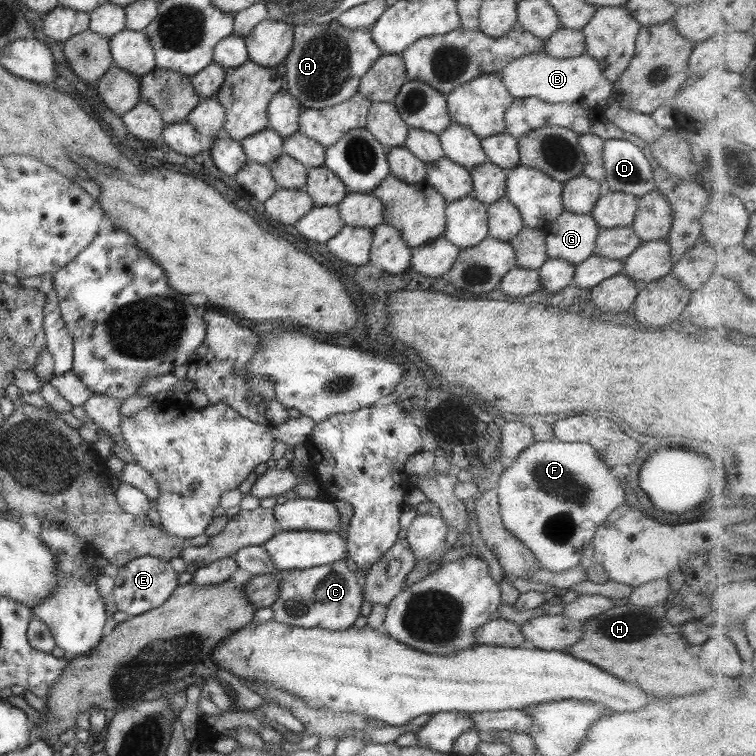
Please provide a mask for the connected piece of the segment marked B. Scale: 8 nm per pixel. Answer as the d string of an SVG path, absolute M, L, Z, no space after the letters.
M544 51L518 56L500 68L500 79L515 99L537 97L549 104L578 104L600 109L612 92L612 84L602 75L599 62L589 55L554 59Z

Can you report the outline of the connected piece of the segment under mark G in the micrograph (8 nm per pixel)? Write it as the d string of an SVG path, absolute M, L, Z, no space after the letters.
M563 210L542 231L549 259L561 259L575 266L593 255L600 232L590 214L573 214Z

